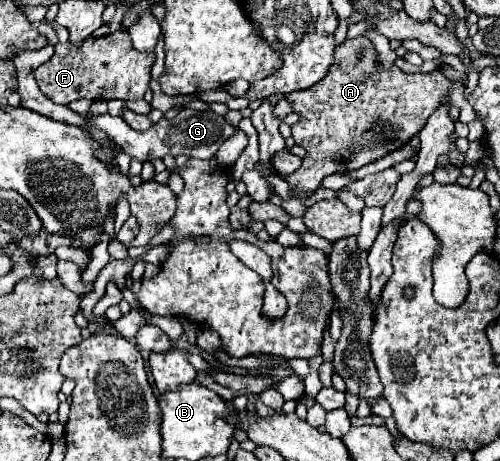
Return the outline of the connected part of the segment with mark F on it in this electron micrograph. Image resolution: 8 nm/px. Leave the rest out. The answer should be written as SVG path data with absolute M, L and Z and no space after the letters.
M116 31L106 37L88 37L82 45L74 47L67 42L55 46L54 57L34 71L40 91L58 105L69 105L77 99L122 99L140 101L150 83L150 67L154 53L134 51L128 31Z

